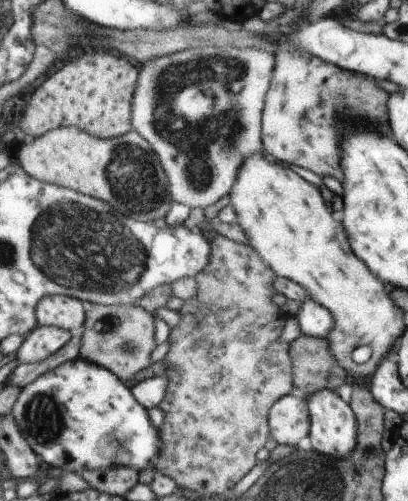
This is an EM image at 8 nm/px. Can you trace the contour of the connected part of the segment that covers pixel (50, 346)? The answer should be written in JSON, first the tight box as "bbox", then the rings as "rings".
{"bbox":[16,325,74,364],"rings":[[[38,325],[26,335],[16,358],[20,364],[43,362],[59,353],[74,335],[74,332],[61,327]]]}

